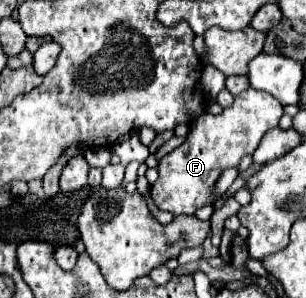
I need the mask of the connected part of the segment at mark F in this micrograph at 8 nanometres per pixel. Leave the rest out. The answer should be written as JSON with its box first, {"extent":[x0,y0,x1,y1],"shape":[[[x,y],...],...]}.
{"extent":[151,90,283,214],"shape":[[[245,90],[235,102],[223,110],[223,114],[213,116],[205,112],[197,116],[191,124],[191,130],[185,136],[185,142],[177,146],[171,154],[159,160],[159,178],[151,186],[151,198],[159,210],[179,214],[195,214],[197,208],[209,204],[209,190],[217,182],[223,170],[237,168],[239,160],[245,154],[253,154],[269,128],[275,128],[283,116],[283,106],[273,100],[267,92]]]}

